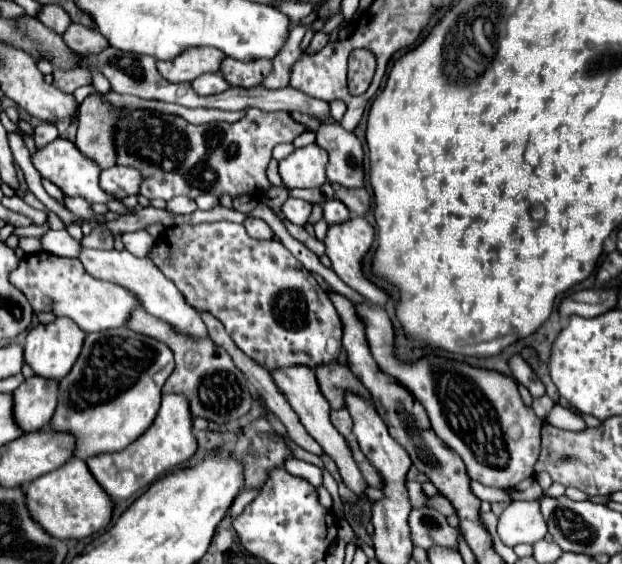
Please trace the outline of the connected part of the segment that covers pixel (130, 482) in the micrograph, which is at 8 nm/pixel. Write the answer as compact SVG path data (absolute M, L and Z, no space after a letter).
M180 394L162 396L162 406L152 426L142 434L142 438L134 440L120 452L100 454L98 458L90 458L88 470L94 474L98 484L110 496L112 502L128 500L134 492L148 488L158 478L174 472L178 466L186 464L196 452L196 438L192 436L192 414L186 406L186 398Z

